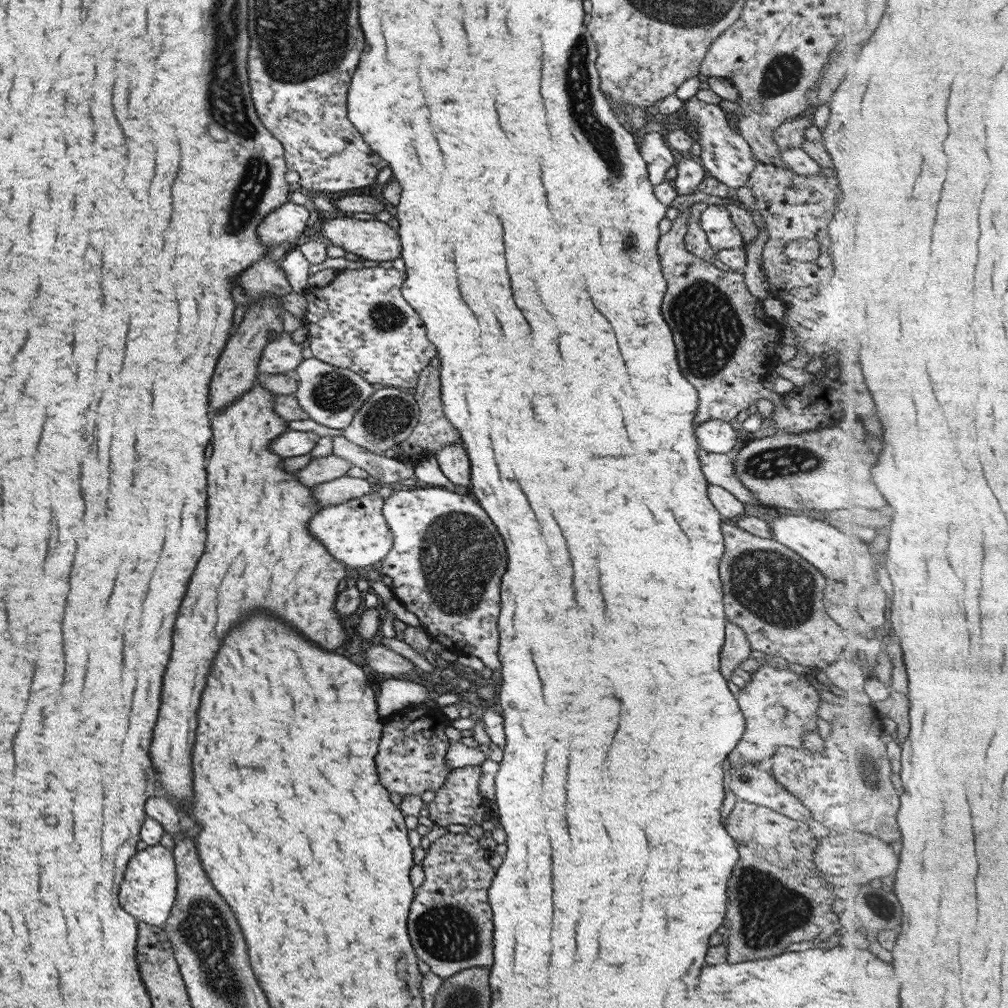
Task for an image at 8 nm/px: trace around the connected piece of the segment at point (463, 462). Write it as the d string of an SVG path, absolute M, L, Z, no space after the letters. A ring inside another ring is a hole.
M446 444L433 454L443 476L459 490L469 486L470 464L461 444Z

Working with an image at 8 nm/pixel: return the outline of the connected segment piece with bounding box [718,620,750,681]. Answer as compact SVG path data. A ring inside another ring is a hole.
M728 620L724 624L724 642L718 654L721 674L727 681L733 670L749 657L750 646L743 631Z

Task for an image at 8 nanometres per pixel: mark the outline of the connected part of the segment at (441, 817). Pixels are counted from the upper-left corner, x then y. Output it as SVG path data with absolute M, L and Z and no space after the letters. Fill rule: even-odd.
M465 766L453 769L447 774L445 782L442 782L440 789L434 792L433 801L426 805L428 818L439 826L449 826L449 824L461 824L461 826L475 827L481 824L491 814L491 805L480 795L478 789L479 766Z

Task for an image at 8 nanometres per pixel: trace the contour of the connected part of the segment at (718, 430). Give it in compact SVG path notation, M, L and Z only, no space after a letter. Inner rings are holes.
M706 420L694 428L698 446L707 452L732 453L735 430L722 420Z

